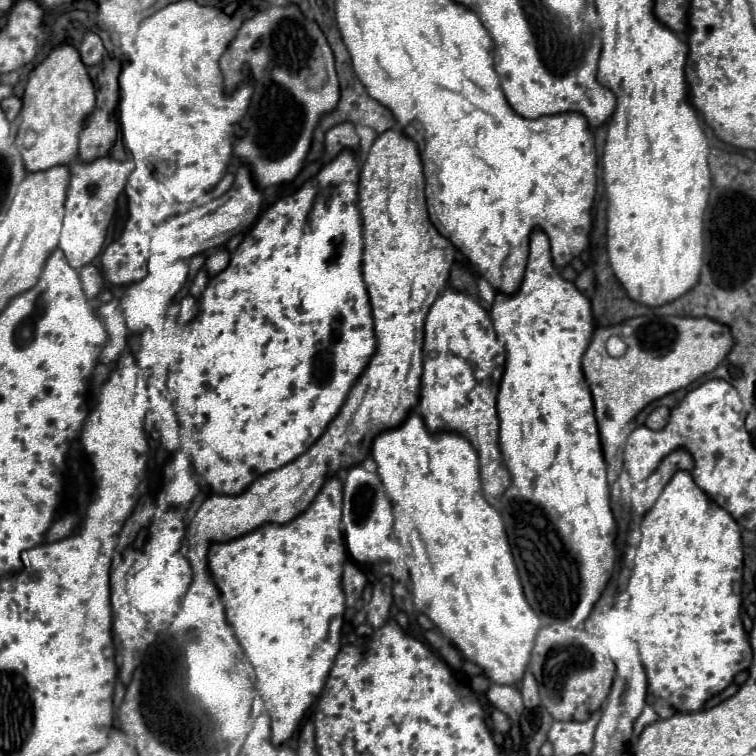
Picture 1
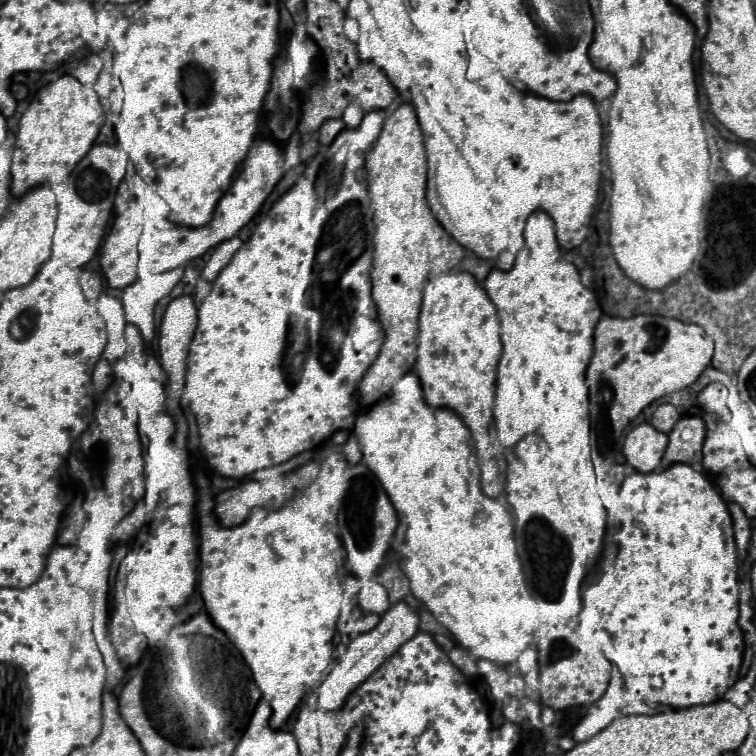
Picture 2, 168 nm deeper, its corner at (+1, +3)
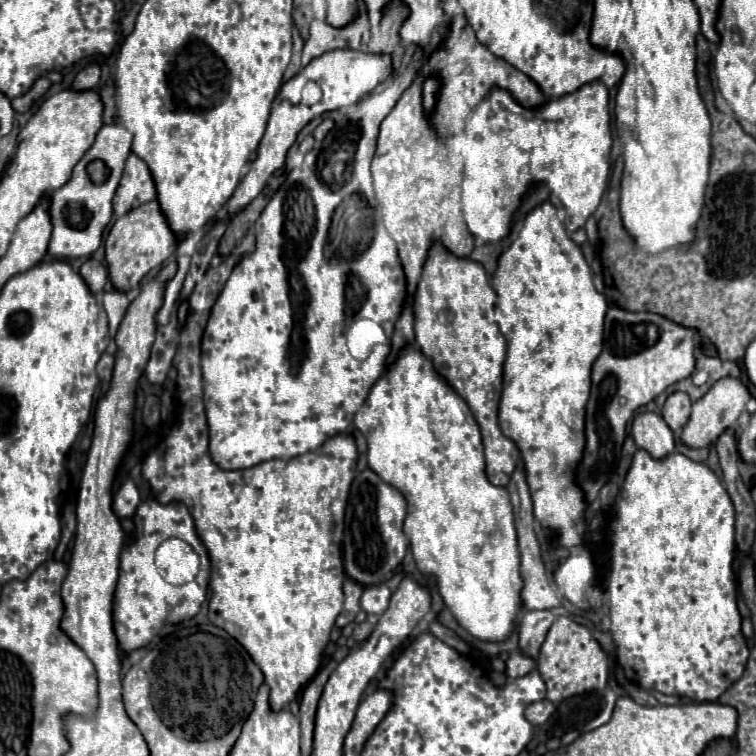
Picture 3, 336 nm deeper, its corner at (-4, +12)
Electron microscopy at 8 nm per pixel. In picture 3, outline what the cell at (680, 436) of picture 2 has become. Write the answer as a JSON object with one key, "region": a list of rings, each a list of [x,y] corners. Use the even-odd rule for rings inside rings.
{"region":[[[721,378],[719,382],[715,382],[715,386],[697,402],[693,402],[693,412],[689,422],[685,424],[683,432],[681,432],[681,444],[689,446],[689,448],[707,448],[709,444],[717,442],[717,438],[731,426],[735,426],[735,420],[739,418],[741,410],[745,408],[749,400],[749,392],[747,388],[735,380],[735,378]]]}

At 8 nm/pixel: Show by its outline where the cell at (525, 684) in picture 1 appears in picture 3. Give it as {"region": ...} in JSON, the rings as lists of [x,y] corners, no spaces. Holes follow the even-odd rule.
{"region":[[[527,610],[519,624],[519,648],[525,656],[531,656],[531,658],[537,658],[539,648],[545,640],[545,632],[543,632],[545,622],[539,618],[543,618],[543,610]]]}

